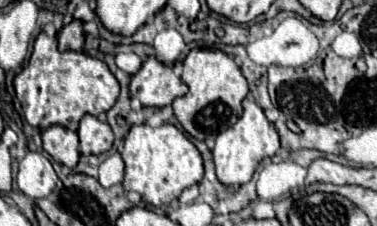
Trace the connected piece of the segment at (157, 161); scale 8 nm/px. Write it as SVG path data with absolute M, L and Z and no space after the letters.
M148 124L132 126L124 142L122 160L126 164L126 174L122 182L124 190L140 194L142 200L150 202L156 208L172 204L176 198L180 198L182 190L198 184L204 176L200 152L184 136L184 132L180 132L172 124L162 124L158 128L152 128Z

